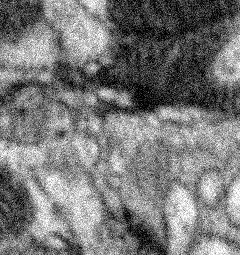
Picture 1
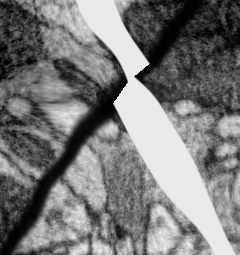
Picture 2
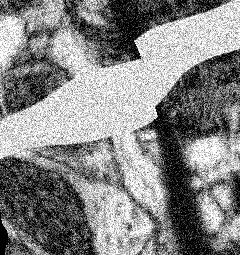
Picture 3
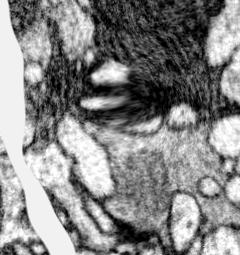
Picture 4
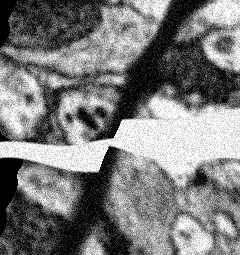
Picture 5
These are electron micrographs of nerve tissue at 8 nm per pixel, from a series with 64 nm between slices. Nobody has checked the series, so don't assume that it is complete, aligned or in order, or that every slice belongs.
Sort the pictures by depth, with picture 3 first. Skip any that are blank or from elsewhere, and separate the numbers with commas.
3, 2, 4, 1, 5

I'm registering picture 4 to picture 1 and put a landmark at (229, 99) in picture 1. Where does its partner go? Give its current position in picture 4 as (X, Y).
(214, 98)

